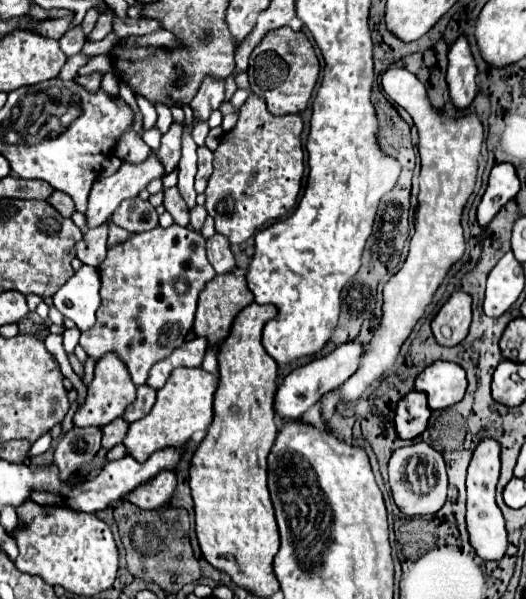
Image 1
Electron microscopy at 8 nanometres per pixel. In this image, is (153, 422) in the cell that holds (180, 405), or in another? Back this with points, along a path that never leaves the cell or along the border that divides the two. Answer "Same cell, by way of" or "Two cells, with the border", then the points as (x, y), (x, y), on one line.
Same cell, by way of (165, 412)

